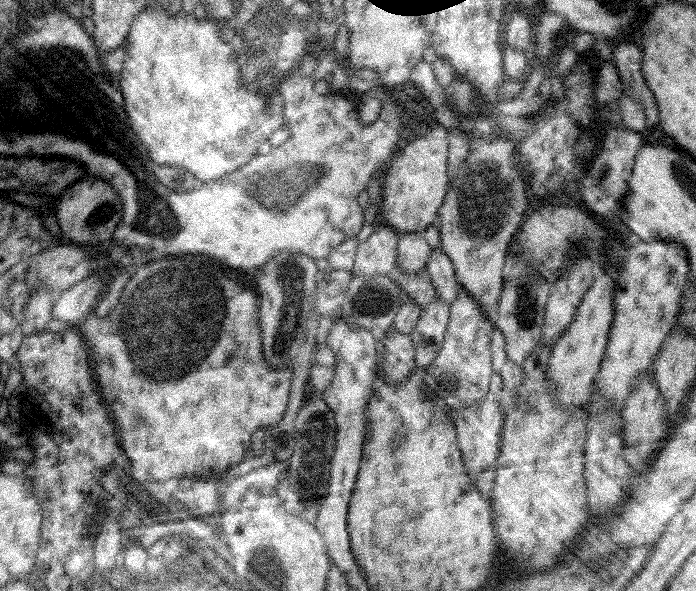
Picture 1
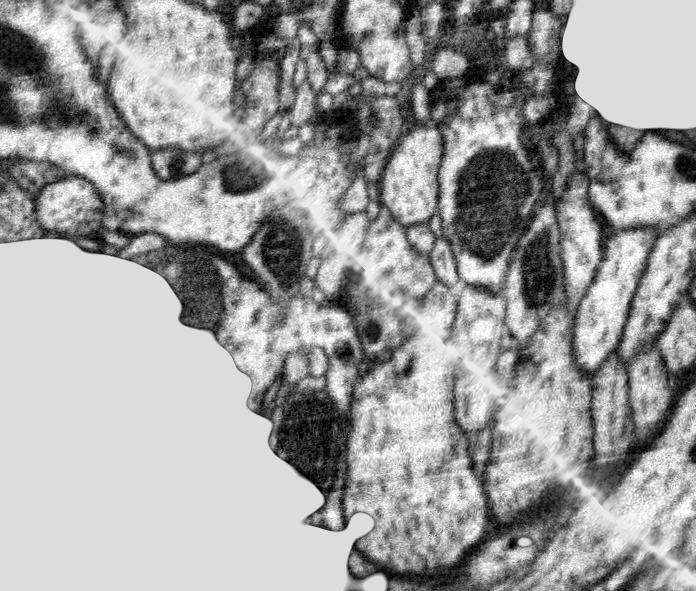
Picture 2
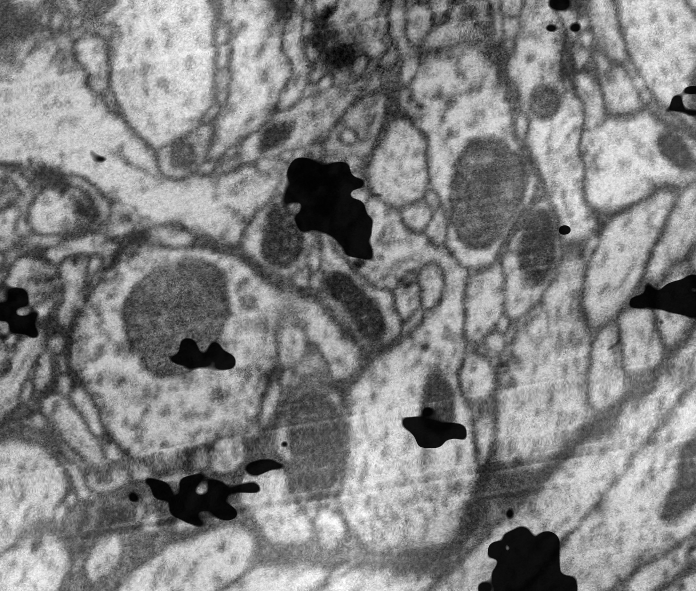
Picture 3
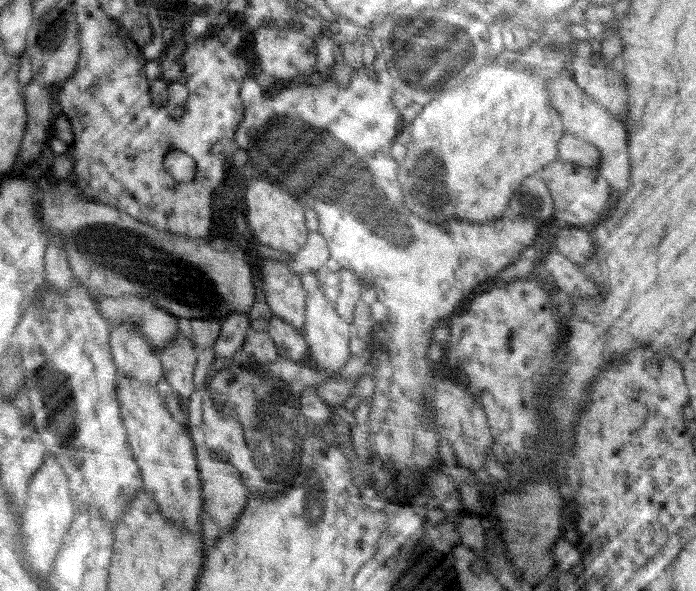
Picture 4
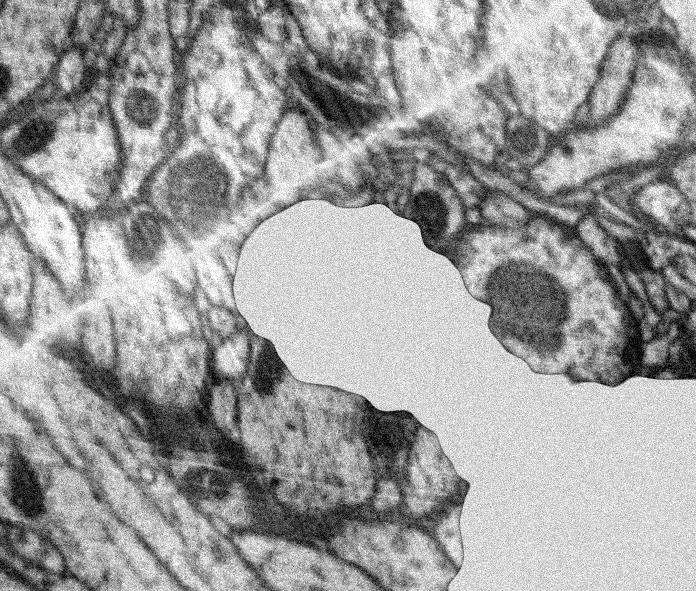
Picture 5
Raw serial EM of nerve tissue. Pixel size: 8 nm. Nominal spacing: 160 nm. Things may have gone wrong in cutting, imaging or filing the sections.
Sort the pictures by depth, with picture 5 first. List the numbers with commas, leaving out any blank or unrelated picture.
5, 3, 2, 1, 4

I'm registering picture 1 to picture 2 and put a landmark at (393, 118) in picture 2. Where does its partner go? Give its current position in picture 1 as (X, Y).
(387, 113)

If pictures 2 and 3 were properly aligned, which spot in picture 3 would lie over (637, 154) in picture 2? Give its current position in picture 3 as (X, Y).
(631, 149)

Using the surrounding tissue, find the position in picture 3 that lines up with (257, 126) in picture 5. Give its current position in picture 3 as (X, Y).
(429, 120)

